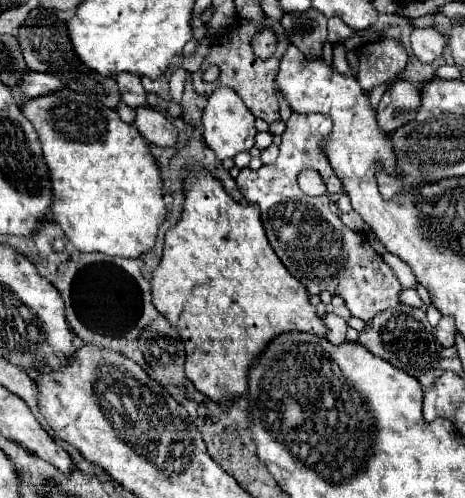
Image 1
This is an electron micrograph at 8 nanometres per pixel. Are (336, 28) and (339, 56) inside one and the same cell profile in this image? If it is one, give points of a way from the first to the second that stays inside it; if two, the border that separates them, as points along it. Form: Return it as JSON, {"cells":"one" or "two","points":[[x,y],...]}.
{"cells":"two","points":[[334,45],[339,40],[346,39]]}

